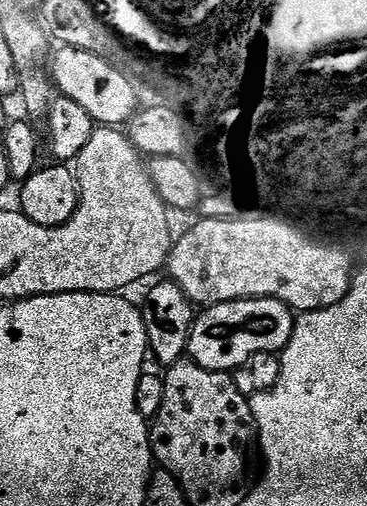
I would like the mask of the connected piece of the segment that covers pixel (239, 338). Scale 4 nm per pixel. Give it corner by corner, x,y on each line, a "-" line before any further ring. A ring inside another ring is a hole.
235,299
225,303
213,303
197,314
190,333
187,354
191,362
198,364
202,369
231,373
238,365
242,365
242,361
250,361
254,353
283,351
294,333
295,324
296,315
292,308
277,299

